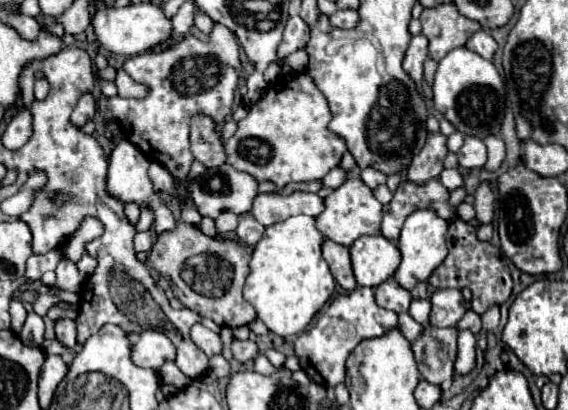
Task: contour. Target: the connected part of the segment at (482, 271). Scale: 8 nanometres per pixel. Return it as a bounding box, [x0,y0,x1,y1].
[429,218,513,316]

